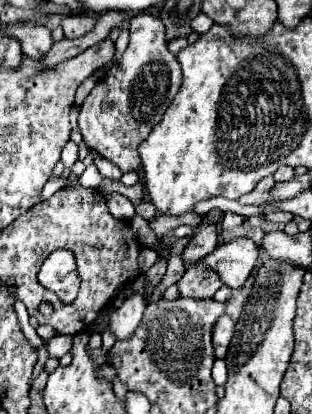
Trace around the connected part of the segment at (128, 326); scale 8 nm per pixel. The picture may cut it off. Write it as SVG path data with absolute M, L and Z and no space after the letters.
M135 292L131 298L127 298L121 308L117 308L111 314L111 322L109 322L109 330L113 332L113 336L117 340L125 340L131 338L141 322L143 316L143 308L145 308L145 300L139 292Z

